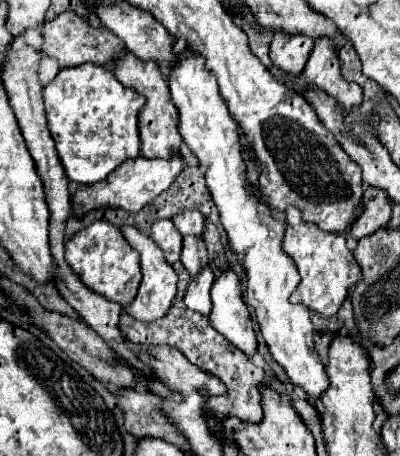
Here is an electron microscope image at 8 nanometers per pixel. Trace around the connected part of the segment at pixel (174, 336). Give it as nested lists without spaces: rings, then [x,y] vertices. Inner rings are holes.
[[[183,304],[173,306],[165,318],[155,320],[151,324],[131,318],[123,308],[121,318],[119,318],[119,328],[127,336],[127,340],[133,344],[145,344],[145,346],[169,344],[169,346],[177,348],[179,352],[183,352],[183,356],[191,364],[195,364],[199,370],[203,370],[211,376],[217,376],[227,386],[227,394],[225,396],[207,396],[207,404],[219,416],[237,416],[243,422],[259,422],[263,418],[259,386],[269,384],[279,392],[283,390],[279,380],[273,374],[251,364],[249,358],[239,348],[235,348],[225,336],[221,336],[213,326],[209,326],[209,316],[191,312]]]

